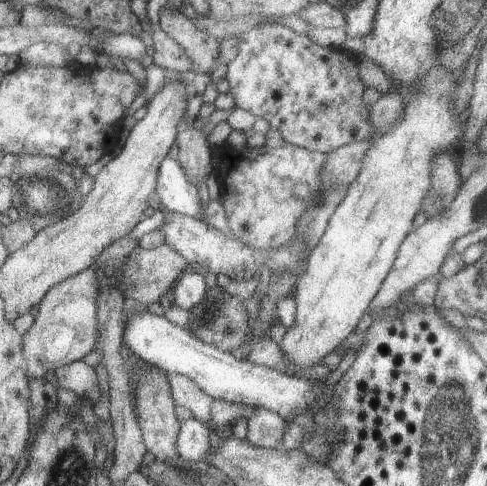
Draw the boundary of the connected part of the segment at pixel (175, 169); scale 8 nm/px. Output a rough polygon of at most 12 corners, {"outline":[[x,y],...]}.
{"outline":[[168,155],[159,164],[155,193],[166,214],[207,223],[197,188]]}

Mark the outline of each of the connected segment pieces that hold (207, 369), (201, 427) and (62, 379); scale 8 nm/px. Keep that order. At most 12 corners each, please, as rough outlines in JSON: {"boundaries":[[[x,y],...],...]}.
{"boundaries":[[[139,311],[123,343],[212,399],[310,418],[320,382],[238,360]],[[192,417],[182,421],[178,455],[202,466],[211,446],[210,429]],[[82,360],[59,367],[58,386],[93,405],[101,396],[93,367]]]}

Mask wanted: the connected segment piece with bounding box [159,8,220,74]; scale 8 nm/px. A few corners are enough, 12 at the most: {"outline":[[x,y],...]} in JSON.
{"outline":[[162,8],[159,28],[184,50],[191,72],[210,73],[220,40],[180,11]]}

